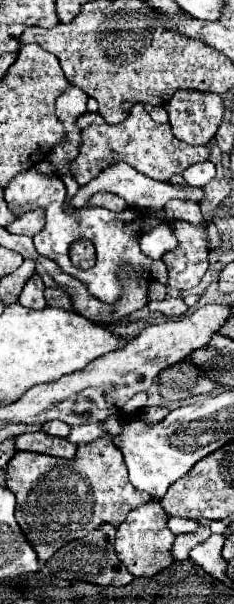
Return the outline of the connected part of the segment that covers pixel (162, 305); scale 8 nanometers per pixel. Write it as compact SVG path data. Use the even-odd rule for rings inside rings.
M170 298L162 301L149 301L147 306L150 311L159 311L167 316L182 315L189 309L182 298Z

